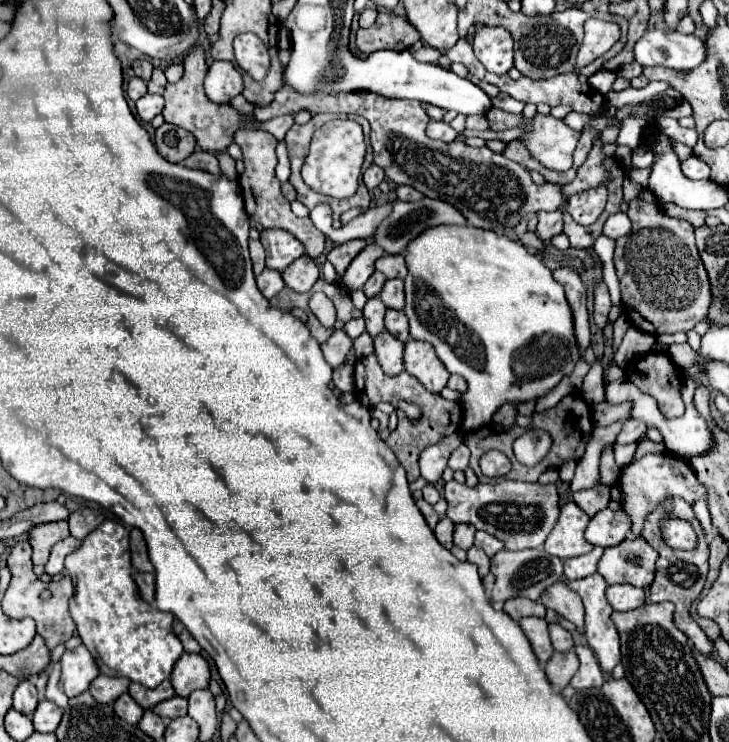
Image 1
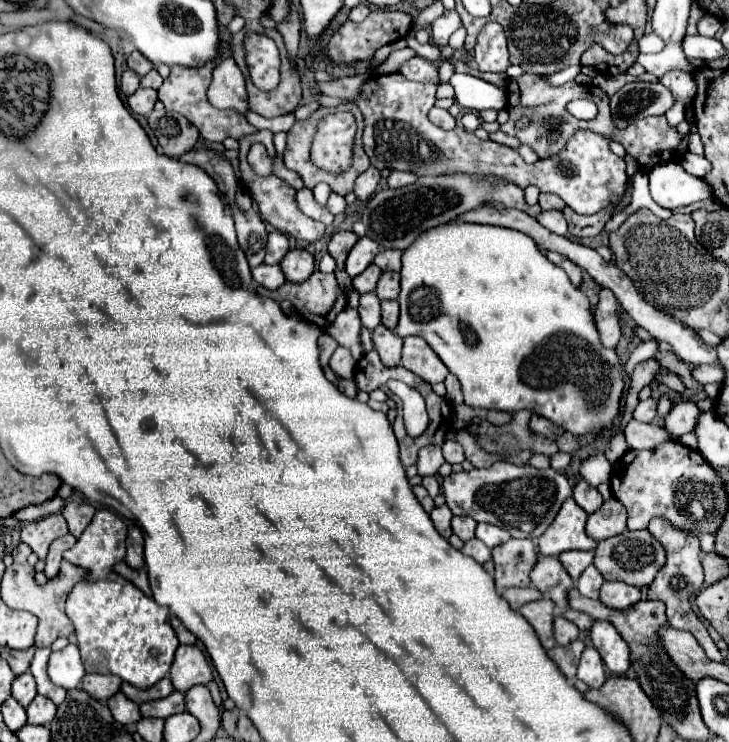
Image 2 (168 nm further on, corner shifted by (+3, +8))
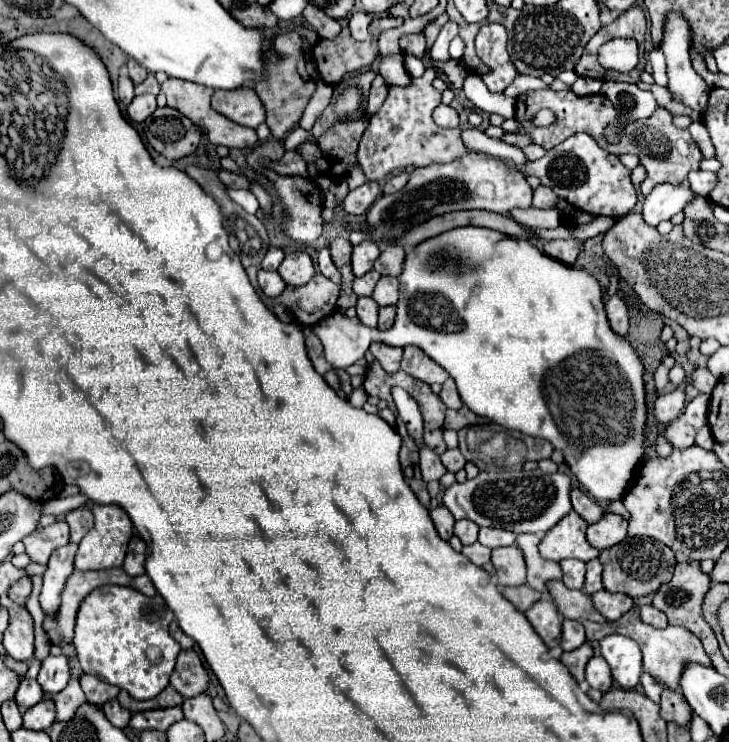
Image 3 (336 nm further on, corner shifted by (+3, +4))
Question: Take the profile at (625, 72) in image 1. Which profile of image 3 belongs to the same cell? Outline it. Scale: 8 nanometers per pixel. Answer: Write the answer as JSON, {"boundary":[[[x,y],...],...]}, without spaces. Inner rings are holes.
{"boundary":[[[672,11],[670,15],[666,15],[666,23],[664,23],[664,37],[662,37],[662,43],[660,43],[660,49],[664,51],[664,57],[666,57],[666,73],[668,73],[668,89],[676,95],[682,95],[684,99],[684,105],[692,107],[694,111],[698,113],[704,113],[706,109],[706,103],[708,103],[708,93],[710,93],[710,87],[706,85],[706,81],[692,69],[692,63],[690,63],[690,25],[686,23],[686,19],[682,17],[682,13],[678,11]]]}

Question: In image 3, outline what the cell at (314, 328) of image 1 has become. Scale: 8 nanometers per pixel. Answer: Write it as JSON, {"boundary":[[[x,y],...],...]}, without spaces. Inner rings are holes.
{"boundary":[[[316,273],[310,283],[302,287],[286,287],[274,301],[284,303],[284,307],[294,313],[298,323],[314,327],[336,311],[338,295],[340,285]]]}

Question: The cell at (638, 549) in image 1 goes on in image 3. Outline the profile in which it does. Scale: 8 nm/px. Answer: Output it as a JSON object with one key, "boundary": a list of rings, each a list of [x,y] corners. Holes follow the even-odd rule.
{"boundary":[[[626,537],[618,545],[604,549],[598,559],[604,567],[604,573],[602,573],[604,589],[612,593],[620,591],[630,597],[650,595],[658,591],[660,585],[672,579],[674,565],[676,565],[672,549],[668,549],[664,543],[658,543],[656,539],[650,539],[650,537]]]}

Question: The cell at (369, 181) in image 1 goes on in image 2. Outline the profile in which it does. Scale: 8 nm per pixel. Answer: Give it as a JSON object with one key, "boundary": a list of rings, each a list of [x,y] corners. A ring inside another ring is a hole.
{"boundary":[[[370,167],[366,169],[358,179],[356,179],[356,187],[354,187],[354,193],[356,193],[356,199],[358,201],[366,201],[374,195],[376,187],[380,183],[380,171]]]}

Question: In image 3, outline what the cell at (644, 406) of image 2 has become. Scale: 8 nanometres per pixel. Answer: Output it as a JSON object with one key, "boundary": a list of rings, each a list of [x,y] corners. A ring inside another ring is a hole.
{"boundary":[[[670,391],[670,393],[662,393],[658,395],[656,403],[654,403],[654,417],[658,423],[670,423],[674,421],[684,409],[684,391]]]}

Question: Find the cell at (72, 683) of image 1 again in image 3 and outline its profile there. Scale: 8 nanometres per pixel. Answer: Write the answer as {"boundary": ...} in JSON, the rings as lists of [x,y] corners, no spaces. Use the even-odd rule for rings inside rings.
{"boundary":[[[48,655],[42,661],[42,669],[40,669],[36,681],[48,693],[62,691],[68,685],[68,681],[70,681],[70,665],[68,665],[68,659],[64,655],[60,655],[60,657]]]}

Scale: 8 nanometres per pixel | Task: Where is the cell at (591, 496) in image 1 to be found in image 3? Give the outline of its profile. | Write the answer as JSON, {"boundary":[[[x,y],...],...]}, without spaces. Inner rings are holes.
{"boundary":[[[572,489],[570,497],[572,497],[572,509],[574,509],[586,523],[596,523],[596,521],[604,515],[602,507],[600,507],[594,499],[590,499],[584,491]]]}

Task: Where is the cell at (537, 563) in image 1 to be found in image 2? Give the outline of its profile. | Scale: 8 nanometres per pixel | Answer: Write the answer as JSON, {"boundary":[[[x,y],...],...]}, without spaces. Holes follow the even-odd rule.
{"boundary":[[[510,539],[492,549],[492,559],[496,565],[496,587],[530,587],[530,567],[534,567],[536,549],[528,539]]]}

